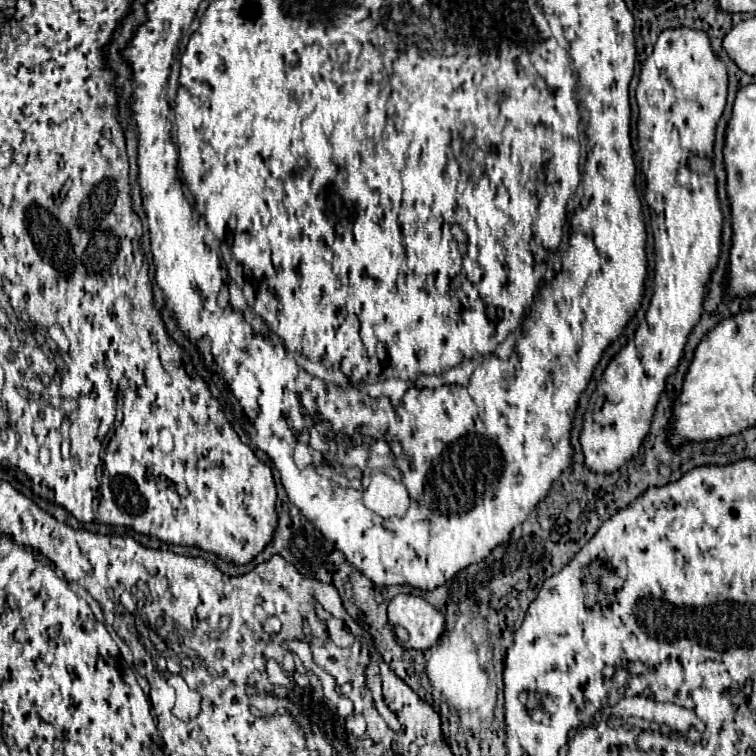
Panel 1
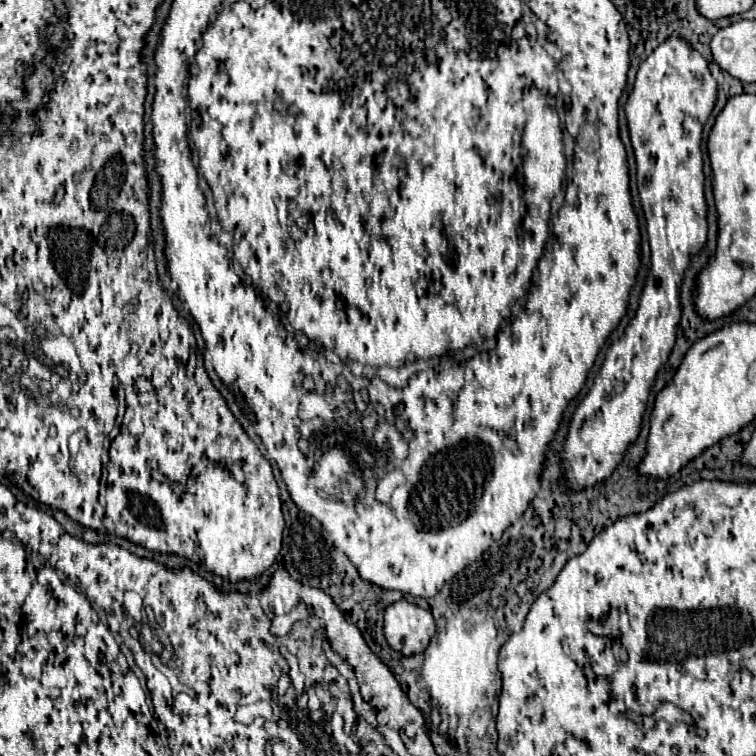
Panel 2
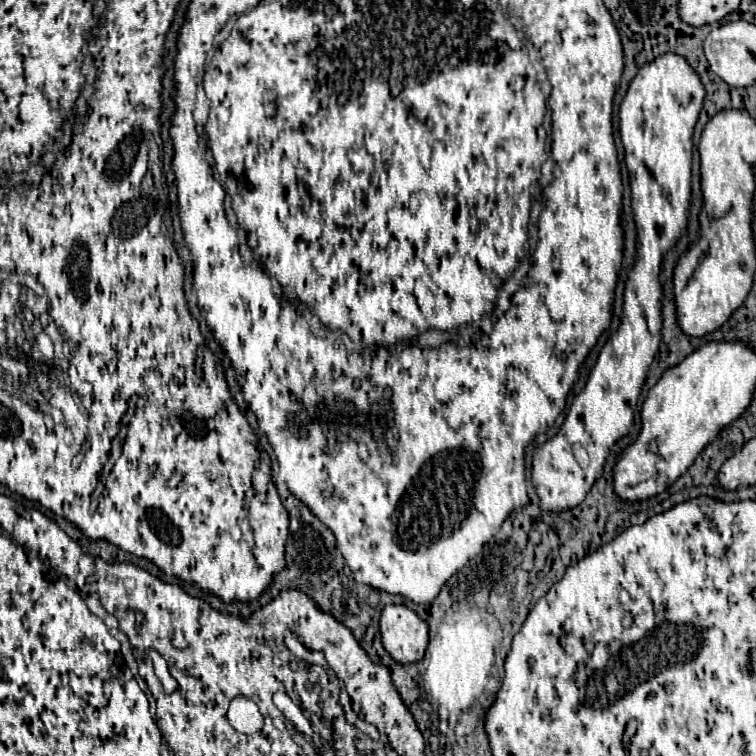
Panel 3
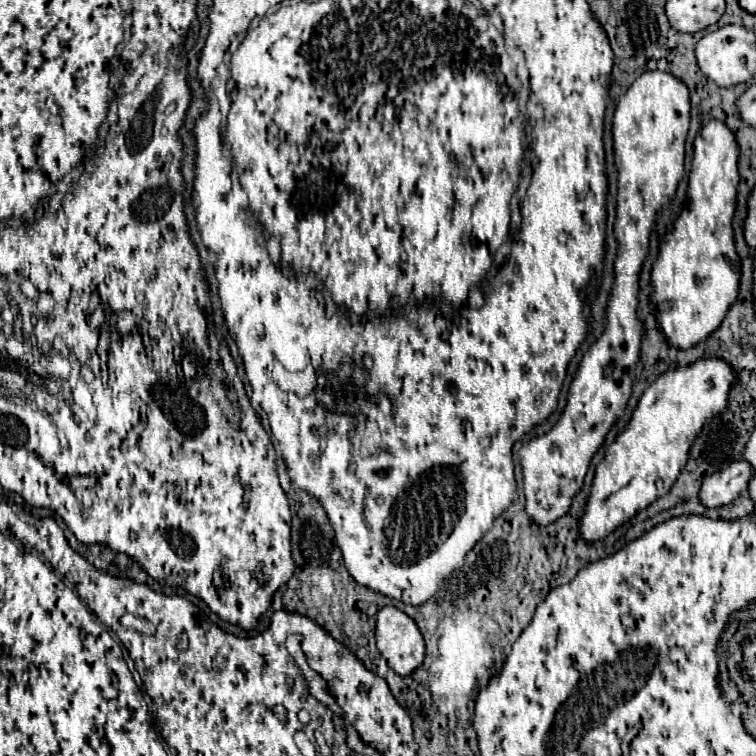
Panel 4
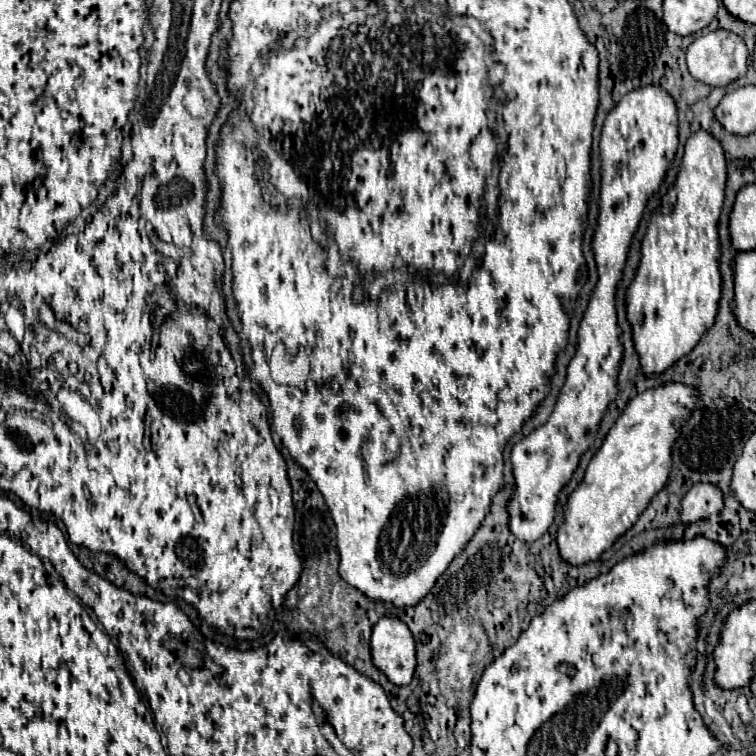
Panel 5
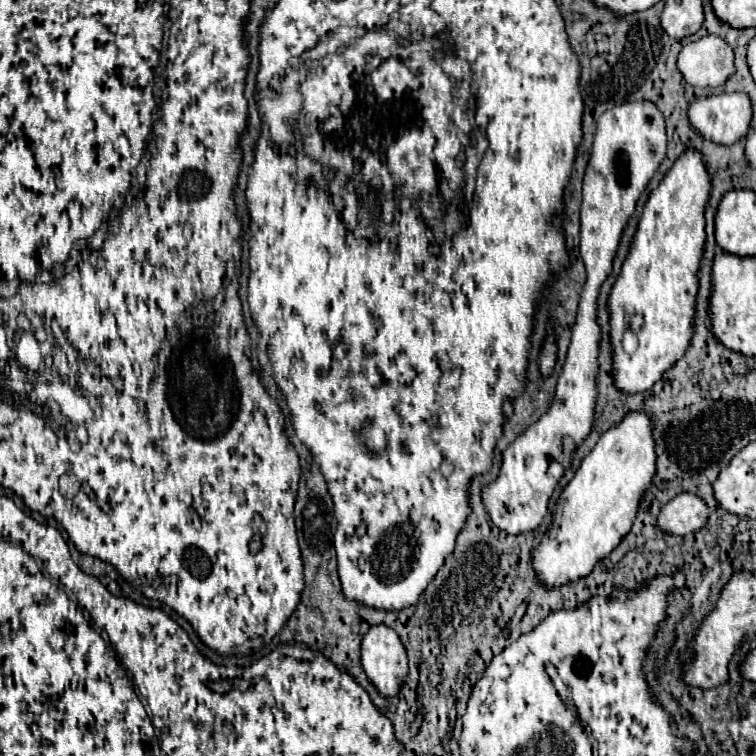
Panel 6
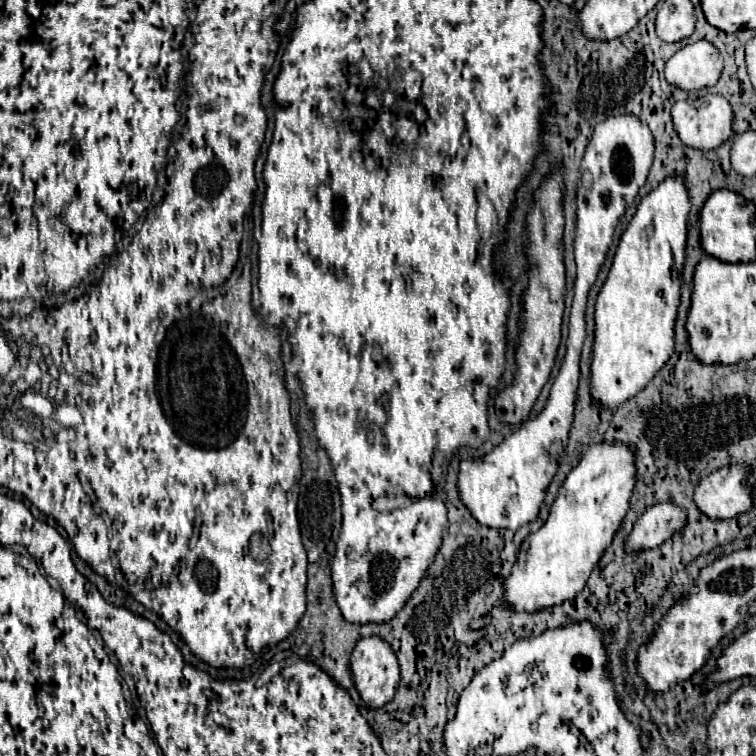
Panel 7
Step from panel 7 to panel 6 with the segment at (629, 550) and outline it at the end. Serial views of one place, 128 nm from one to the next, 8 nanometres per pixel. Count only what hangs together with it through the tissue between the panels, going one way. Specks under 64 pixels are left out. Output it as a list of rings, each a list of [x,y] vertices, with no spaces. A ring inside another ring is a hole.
[[[680,494],[672,498],[668,504],[664,504],[664,508],[660,508],[656,526],[664,534],[686,536],[690,532],[700,530],[706,524],[706,518],[708,506],[698,496]]]

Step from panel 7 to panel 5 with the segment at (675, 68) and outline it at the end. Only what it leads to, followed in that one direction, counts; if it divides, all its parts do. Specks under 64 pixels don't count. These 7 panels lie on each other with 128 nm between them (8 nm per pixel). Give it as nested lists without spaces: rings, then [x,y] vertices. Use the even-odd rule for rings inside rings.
[[[714,30],[714,32],[708,32],[708,34],[702,34],[698,36],[690,46],[688,46],[688,52],[686,52],[686,64],[688,64],[688,70],[690,74],[708,84],[708,86],[726,86],[738,78],[744,76],[746,72],[746,66],[748,66],[748,50],[746,50],[746,44],[742,42],[740,36],[732,34],[732,32],[726,32],[726,30]]]

